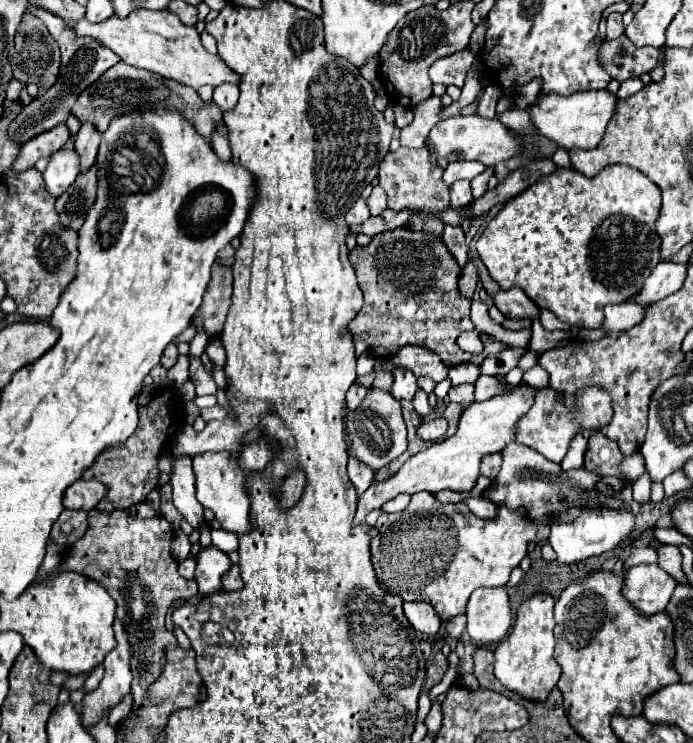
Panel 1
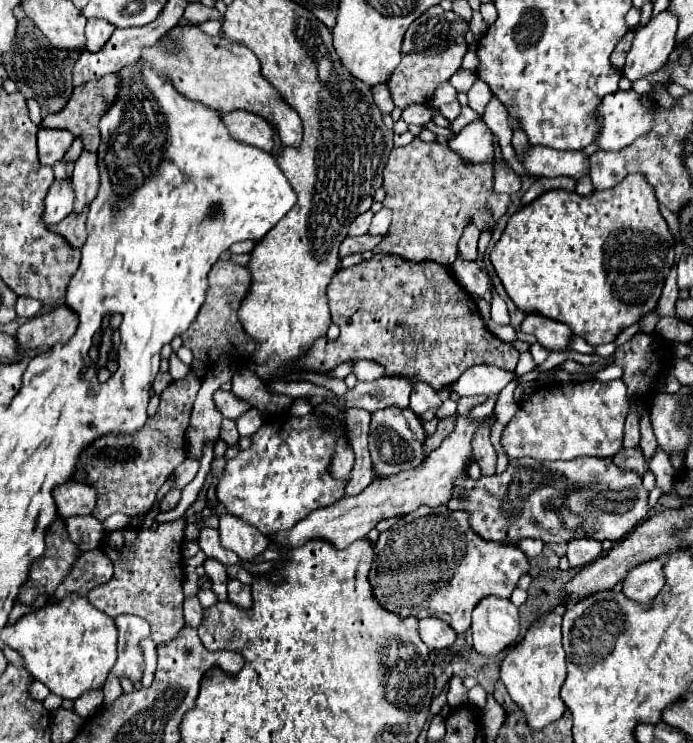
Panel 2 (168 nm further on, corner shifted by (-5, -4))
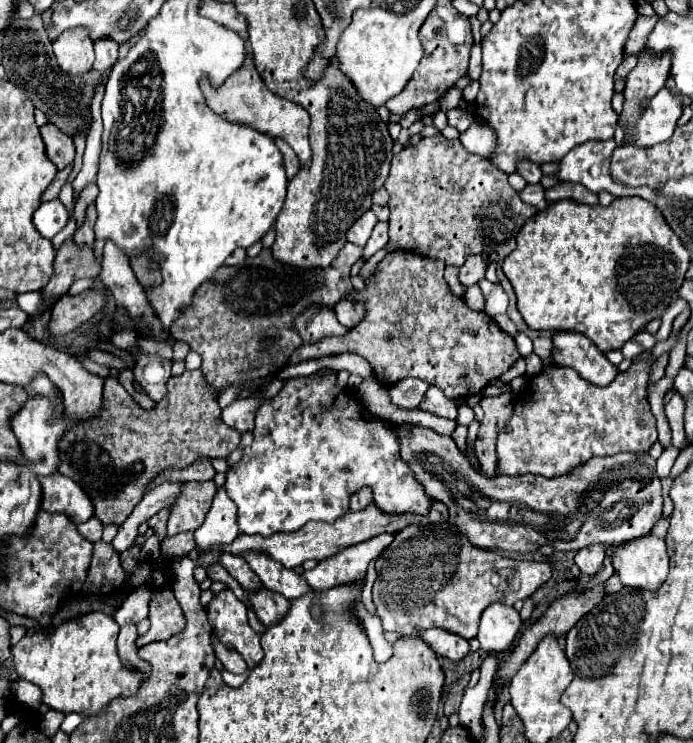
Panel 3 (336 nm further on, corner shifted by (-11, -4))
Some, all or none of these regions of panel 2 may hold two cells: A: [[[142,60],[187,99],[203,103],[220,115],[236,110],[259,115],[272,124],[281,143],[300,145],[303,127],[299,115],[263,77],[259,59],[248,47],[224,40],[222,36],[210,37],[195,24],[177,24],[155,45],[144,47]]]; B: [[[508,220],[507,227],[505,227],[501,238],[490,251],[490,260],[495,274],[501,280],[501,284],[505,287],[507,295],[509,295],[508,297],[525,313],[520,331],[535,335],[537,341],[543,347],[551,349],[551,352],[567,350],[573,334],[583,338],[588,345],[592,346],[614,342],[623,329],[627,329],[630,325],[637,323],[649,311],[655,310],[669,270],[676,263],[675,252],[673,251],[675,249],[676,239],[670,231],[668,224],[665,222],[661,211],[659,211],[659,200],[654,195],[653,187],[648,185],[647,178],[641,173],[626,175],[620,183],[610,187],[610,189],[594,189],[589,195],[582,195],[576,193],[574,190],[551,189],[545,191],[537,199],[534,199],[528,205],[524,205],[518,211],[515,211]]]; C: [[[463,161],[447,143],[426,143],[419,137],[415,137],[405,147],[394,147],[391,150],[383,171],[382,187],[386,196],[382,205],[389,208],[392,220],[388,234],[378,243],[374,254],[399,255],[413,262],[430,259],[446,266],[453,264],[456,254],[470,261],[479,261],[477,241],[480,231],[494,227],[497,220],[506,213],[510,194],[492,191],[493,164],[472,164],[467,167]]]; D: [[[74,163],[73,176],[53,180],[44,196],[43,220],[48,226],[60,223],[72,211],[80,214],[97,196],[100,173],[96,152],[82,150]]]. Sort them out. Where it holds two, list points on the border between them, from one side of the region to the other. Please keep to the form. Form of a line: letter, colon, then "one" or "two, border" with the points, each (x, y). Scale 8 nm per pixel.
A: one
B: two, border (525, 313), (530, 311), (536, 312), (548, 318), (559, 320), (573, 333)
C: two, border (480, 230), (471, 220), (464, 226), (457, 244), (458, 253)
D: two, border (71, 177), (73, 194), (73, 210)

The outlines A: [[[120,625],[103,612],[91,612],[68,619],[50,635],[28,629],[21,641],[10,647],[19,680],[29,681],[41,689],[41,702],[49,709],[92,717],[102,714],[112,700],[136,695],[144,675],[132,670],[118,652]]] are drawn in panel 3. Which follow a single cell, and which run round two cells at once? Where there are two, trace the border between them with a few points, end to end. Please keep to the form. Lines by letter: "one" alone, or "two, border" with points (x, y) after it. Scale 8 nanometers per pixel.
A: one

